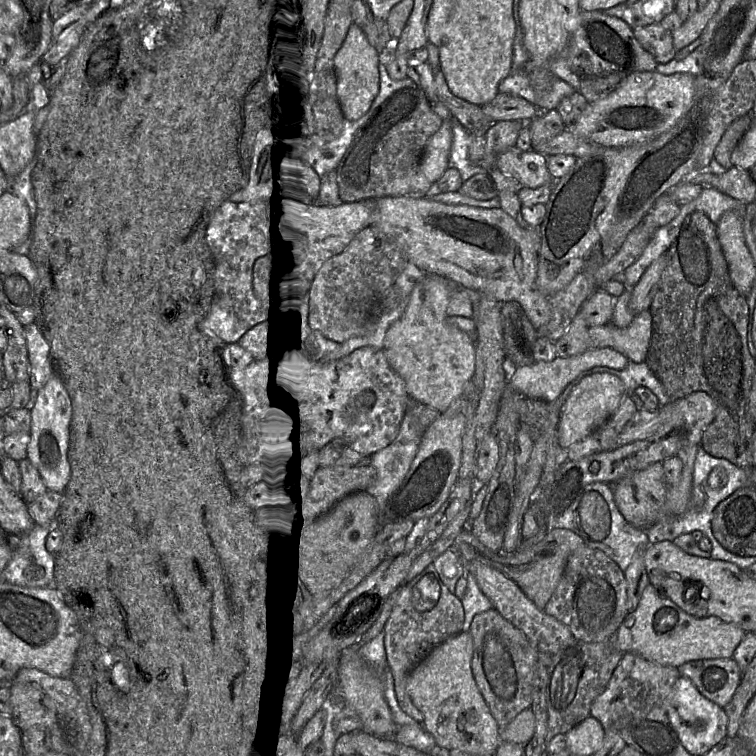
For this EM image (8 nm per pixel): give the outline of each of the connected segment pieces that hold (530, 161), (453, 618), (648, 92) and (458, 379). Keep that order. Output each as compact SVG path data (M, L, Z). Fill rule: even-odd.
M512 147L498 156L496 166L502 173L511 177L523 187L538 188L554 181L547 169L546 156L534 150L522 151L517 147Z
M433 564L411 581L401 584L396 592L398 598L384 628L386 656L400 707L422 724L424 715L407 693L408 677L435 647L462 631L464 609L459 598L443 584Z
M634 72L605 97L588 102L574 124L566 129L603 147L632 145L672 129L688 113L695 95L695 76L690 73Z
M425 273L424 279L411 291L405 311L387 331L382 347L391 368L404 380L410 398L435 409L440 415L462 396L467 383L475 374L476 366L473 341L447 314L451 293L455 289L458 287L451 280Z

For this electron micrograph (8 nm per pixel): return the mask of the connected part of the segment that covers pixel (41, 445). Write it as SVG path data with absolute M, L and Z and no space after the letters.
M52 375L35 393L35 399L28 408L31 410L31 438L27 458L39 471L48 490L63 493L71 479L68 449L72 421L72 402L63 381L57 375Z

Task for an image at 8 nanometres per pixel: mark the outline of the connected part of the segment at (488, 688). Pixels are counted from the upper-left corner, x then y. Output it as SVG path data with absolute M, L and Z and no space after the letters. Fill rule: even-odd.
M495 607L474 616L469 633L473 639L472 673L501 730L532 703L538 677L539 651L526 635L505 619Z

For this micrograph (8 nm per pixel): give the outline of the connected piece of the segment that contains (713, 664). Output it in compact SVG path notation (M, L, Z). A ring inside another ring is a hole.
M733 658L689 661L679 666L678 672L680 673L680 676L690 679L705 698L722 708L731 701L743 676L742 670Z

